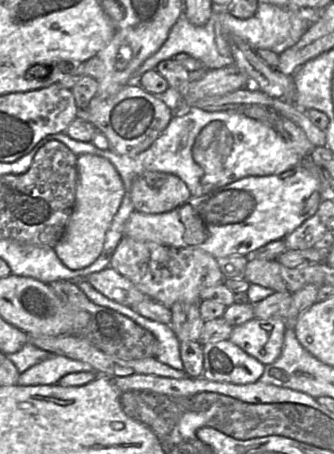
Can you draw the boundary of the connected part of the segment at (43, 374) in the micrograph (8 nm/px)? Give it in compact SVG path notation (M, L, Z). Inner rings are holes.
M53 354L26 371L20 373L17 385L53 385L65 375L74 372L94 371L93 367L83 361L74 360L63 355Z

